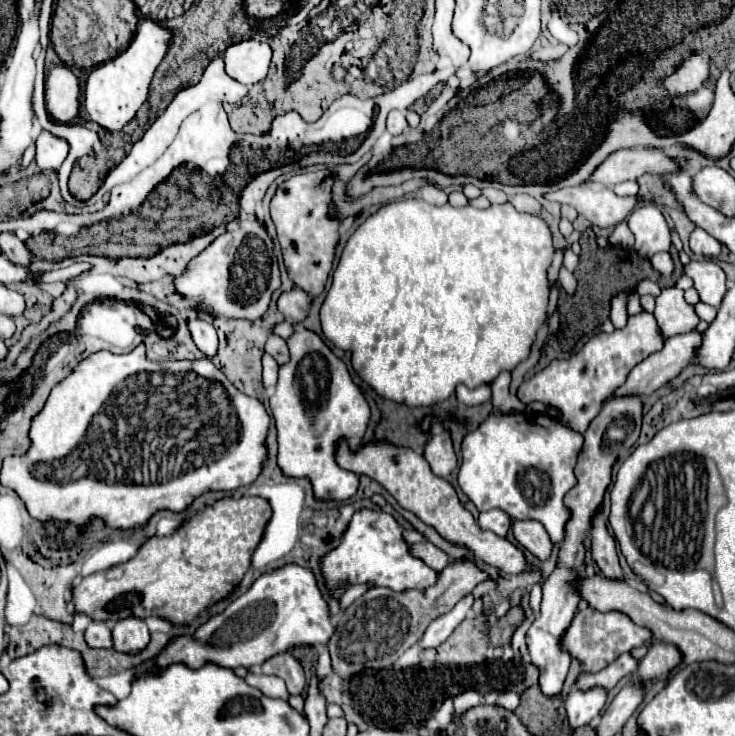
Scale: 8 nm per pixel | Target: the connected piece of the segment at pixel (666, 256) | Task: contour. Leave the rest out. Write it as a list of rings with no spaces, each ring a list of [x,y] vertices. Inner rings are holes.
[[[661,251],[661,253],[655,253],[651,257],[651,265],[655,271],[659,271],[661,275],[669,277],[673,273],[673,257],[669,251]]]

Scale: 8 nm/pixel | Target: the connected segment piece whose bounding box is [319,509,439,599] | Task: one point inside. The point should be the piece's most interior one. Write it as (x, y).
(372, 550)

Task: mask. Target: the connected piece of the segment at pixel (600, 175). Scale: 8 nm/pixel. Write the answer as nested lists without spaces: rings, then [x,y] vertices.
[[[619,149],[613,151],[597,169],[589,175],[587,185],[603,185],[613,187],[627,179],[637,179],[641,173],[657,173],[675,169],[677,165],[661,153],[653,153],[649,149]]]

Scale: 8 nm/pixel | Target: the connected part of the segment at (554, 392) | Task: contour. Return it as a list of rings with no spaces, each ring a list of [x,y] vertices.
[[[647,311],[629,317],[629,323],[623,329],[615,329],[611,335],[597,333],[593,335],[583,351],[573,355],[567,361],[553,361],[549,367],[541,369],[537,375],[527,379],[519,389],[517,397],[525,405],[539,401],[547,407],[557,407],[563,413],[563,423],[577,433],[585,433],[589,423],[601,411],[603,401],[607,401],[617,387],[627,379],[627,373],[651,353],[663,349],[663,337],[655,317]]]

